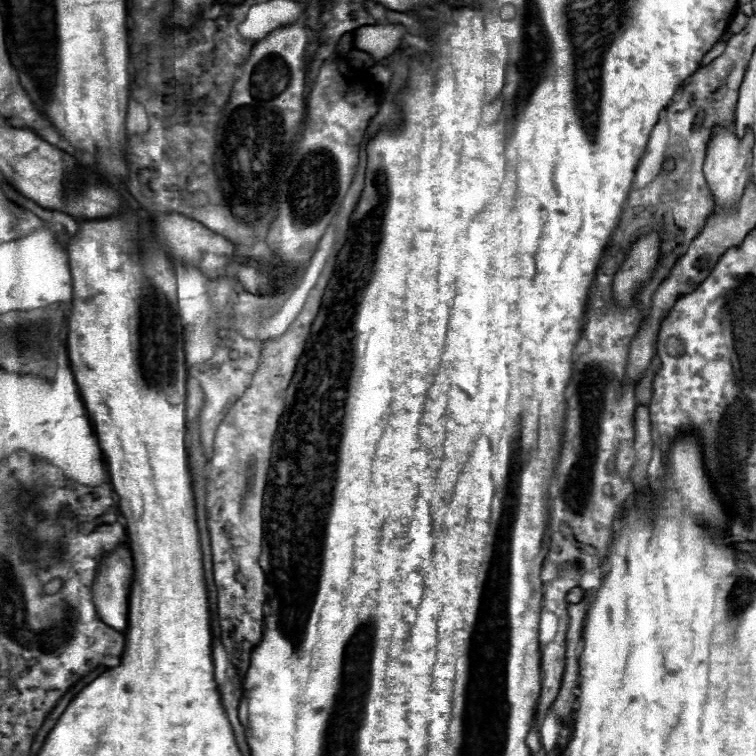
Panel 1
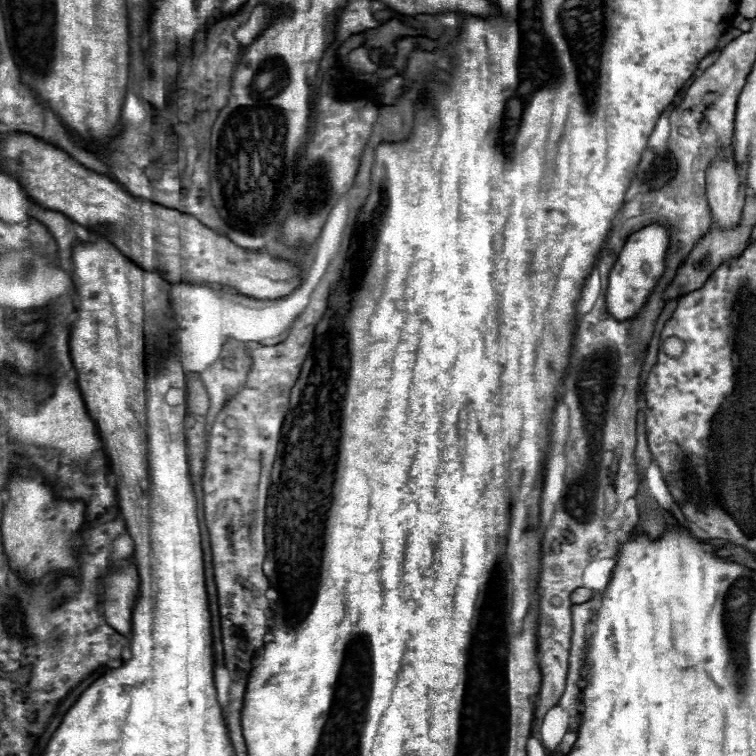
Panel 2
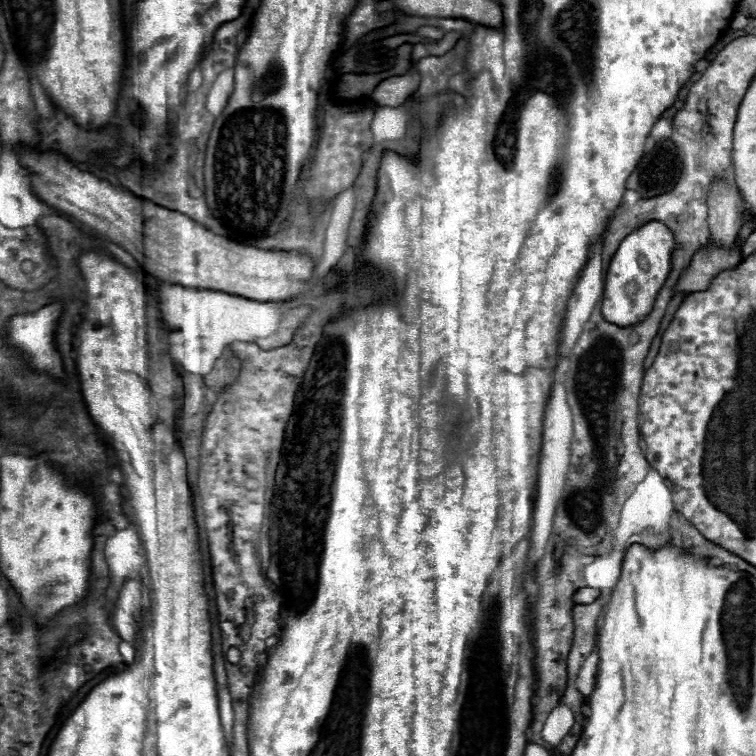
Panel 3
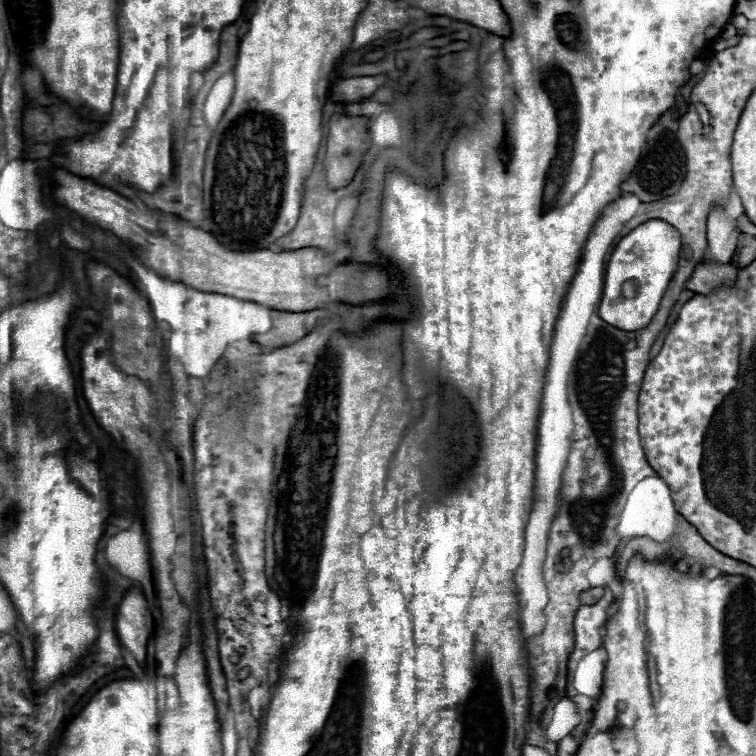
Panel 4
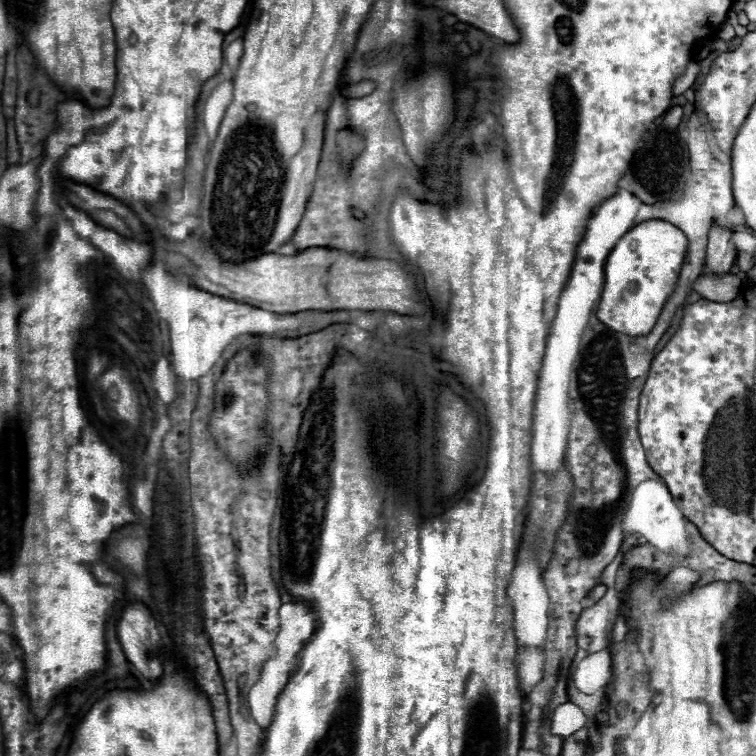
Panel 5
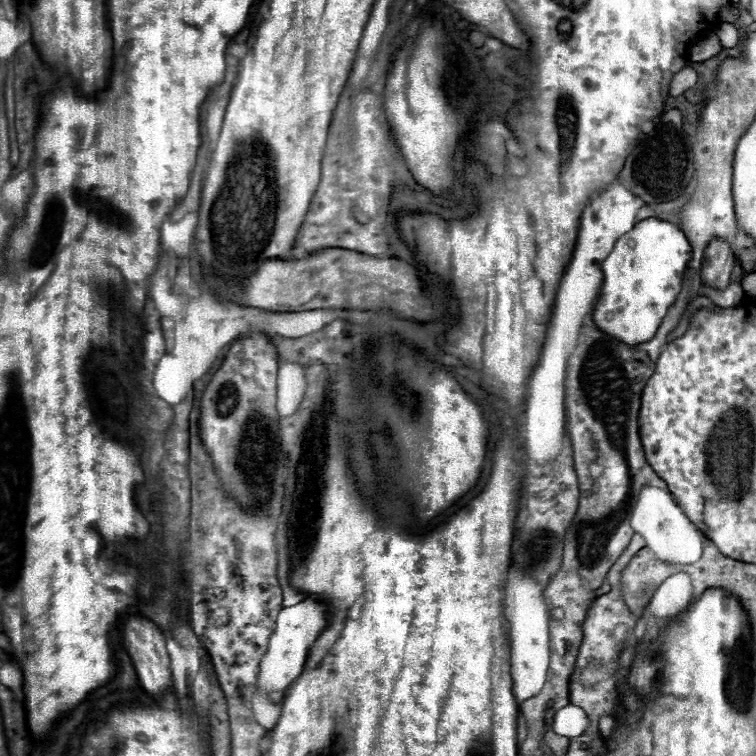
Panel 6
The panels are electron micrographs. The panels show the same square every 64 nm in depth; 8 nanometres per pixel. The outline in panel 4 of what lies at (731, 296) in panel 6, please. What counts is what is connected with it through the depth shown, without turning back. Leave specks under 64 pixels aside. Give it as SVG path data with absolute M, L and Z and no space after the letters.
M700 260L700 264L696 264L690 280L684 284L684 288L698 292L698 294L710 294L714 292L718 286L722 286L722 282L734 282L738 274L738 268L734 266L734 262L728 264L716 264L712 260Z

